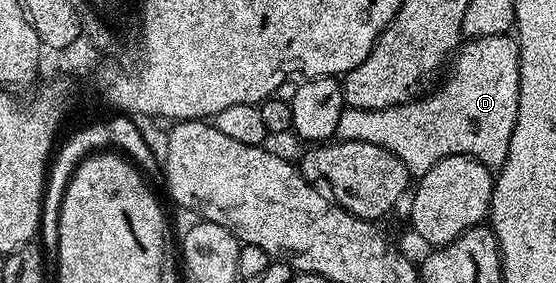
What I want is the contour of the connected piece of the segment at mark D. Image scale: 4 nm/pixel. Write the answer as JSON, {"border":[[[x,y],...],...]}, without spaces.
{"border":[[[505,33],[468,40],[460,44],[446,73],[447,82],[428,97],[420,96],[418,99],[406,101],[403,105],[384,109],[344,108],[341,119],[337,123],[335,137],[341,141],[368,141],[377,147],[385,147],[385,151],[397,155],[397,159],[405,163],[408,174],[411,175],[428,173],[437,163],[441,163],[441,159],[449,155],[465,155],[480,161],[487,169],[499,170],[509,155],[509,143],[513,139],[513,127],[517,123],[518,40]]]}

